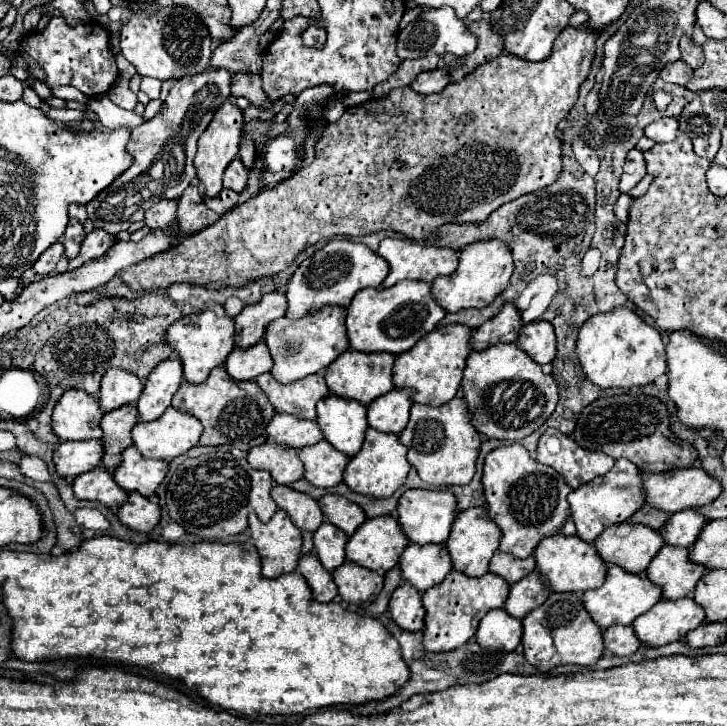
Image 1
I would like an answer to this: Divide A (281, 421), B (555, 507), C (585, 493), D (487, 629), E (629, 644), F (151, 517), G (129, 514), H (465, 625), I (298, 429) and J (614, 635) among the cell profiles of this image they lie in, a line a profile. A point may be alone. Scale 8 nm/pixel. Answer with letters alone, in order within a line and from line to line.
A I
B
C
D
E J
F G
H

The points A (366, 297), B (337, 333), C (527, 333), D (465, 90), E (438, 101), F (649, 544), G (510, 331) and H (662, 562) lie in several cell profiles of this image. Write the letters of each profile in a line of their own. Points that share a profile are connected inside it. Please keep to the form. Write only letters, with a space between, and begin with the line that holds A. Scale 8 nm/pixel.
A
B
C
D E
F
G
H

